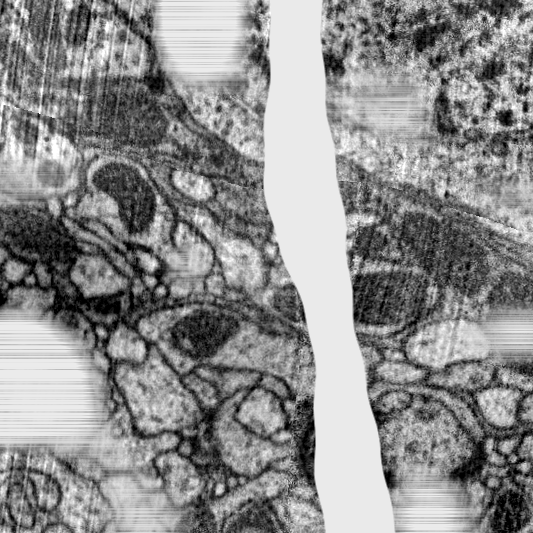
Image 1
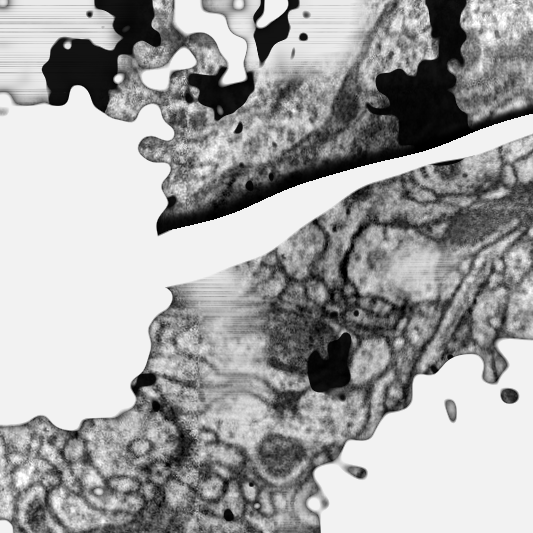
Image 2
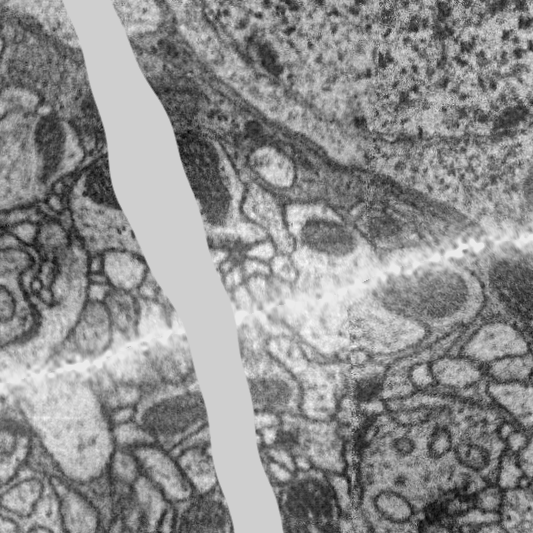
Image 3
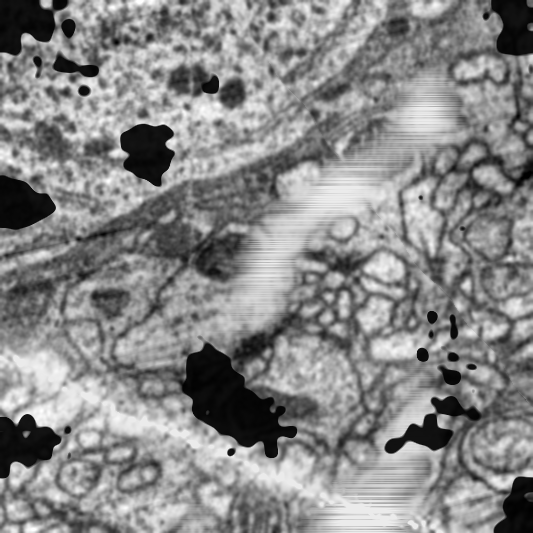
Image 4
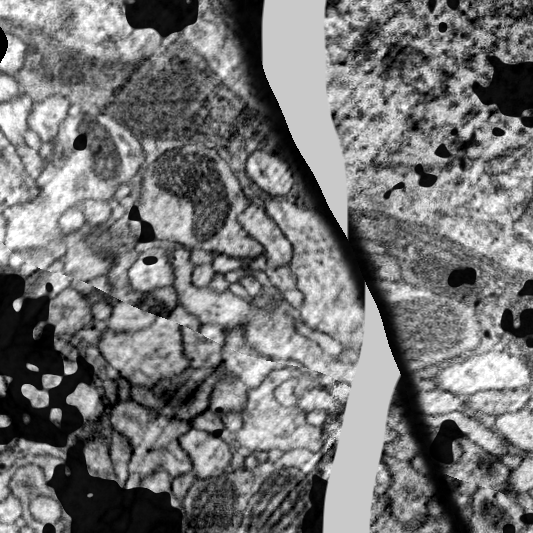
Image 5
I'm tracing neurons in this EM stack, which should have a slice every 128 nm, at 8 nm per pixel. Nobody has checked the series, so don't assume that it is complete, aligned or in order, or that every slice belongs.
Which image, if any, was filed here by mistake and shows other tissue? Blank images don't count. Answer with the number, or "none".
none

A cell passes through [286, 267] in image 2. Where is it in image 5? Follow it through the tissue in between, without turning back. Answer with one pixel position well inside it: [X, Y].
[258, 226]

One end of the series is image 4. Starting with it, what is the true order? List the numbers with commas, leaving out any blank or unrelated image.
4, 3, 5, 1, 2

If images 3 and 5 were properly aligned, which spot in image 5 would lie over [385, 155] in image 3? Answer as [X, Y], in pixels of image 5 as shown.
[374, 187]

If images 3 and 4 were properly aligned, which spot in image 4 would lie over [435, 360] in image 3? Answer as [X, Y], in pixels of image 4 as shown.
[116, 379]

